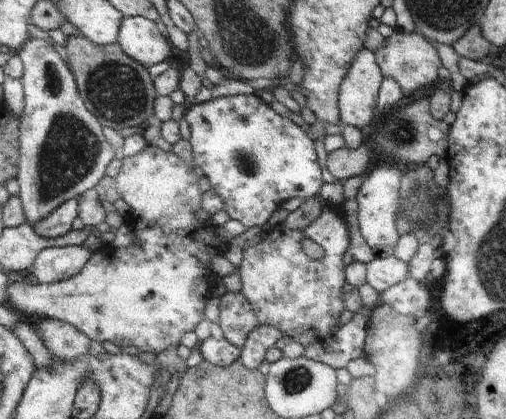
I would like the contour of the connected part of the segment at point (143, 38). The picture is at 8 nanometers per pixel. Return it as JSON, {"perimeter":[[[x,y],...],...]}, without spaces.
{"perimeter":[[[143,16],[124,18],[118,43],[121,49],[144,66],[157,65],[171,57],[171,45],[153,20]]]}

